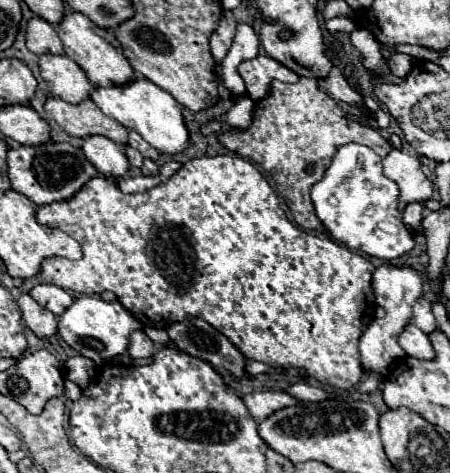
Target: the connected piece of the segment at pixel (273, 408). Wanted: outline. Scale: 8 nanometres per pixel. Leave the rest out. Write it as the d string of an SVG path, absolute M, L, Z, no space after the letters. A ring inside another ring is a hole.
M255 392L255 394L245 394L241 398L257 424L281 408L299 404L299 400L287 392Z

